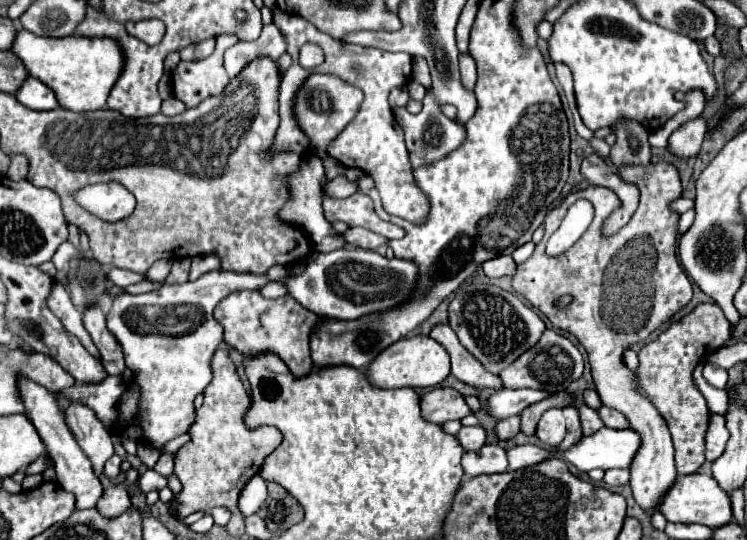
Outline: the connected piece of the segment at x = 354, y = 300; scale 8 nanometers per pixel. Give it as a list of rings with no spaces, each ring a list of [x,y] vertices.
[[[334,250],[328,254],[314,254],[308,268],[300,276],[284,278],[290,296],[300,302],[306,310],[322,316],[332,316],[340,320],[354,320],[370,310],[386,310],[386,306],[396,306],[406,300],[410,288],[414,288],[416,266],[406,260],[388,260],[374,250]]]

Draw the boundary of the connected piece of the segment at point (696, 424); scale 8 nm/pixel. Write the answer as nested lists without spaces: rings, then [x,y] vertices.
[[[714,302],[698,304],[692,312],[674,322],[654,342],[646,344],[638,352],[640,366],[636,374],[640,388],[646,392],[646,396],[668,424],[676,448],[676,470],[680,476],[698,472],[704,464],[704,434],[710,420],[706,400],[700,396],[692,382],[692,370],[708,354],[708,350],[718,350],[724,346],[724,342],[730,338],[730,330],[730,322]]]

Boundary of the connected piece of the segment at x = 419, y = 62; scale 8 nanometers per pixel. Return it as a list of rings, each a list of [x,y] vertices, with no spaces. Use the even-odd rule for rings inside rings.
[[[422,56],[414,58],[414,68],[412,68],[412,80],[420,82],[422,86],[430,86],[430,74],[428,74],[428,64]]]

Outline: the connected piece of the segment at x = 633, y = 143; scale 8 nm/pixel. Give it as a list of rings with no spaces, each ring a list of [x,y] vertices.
[[[620,122],[612,130],[618,138],[610,152],[610,160],[616,168],[650,164],[652,152],[648,144],[648,130],[642,130],[638,122]]]

